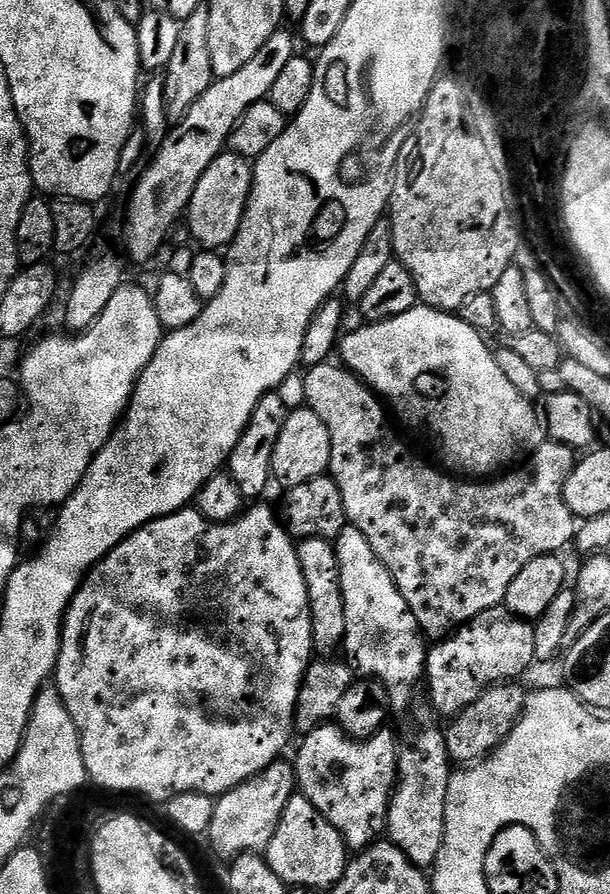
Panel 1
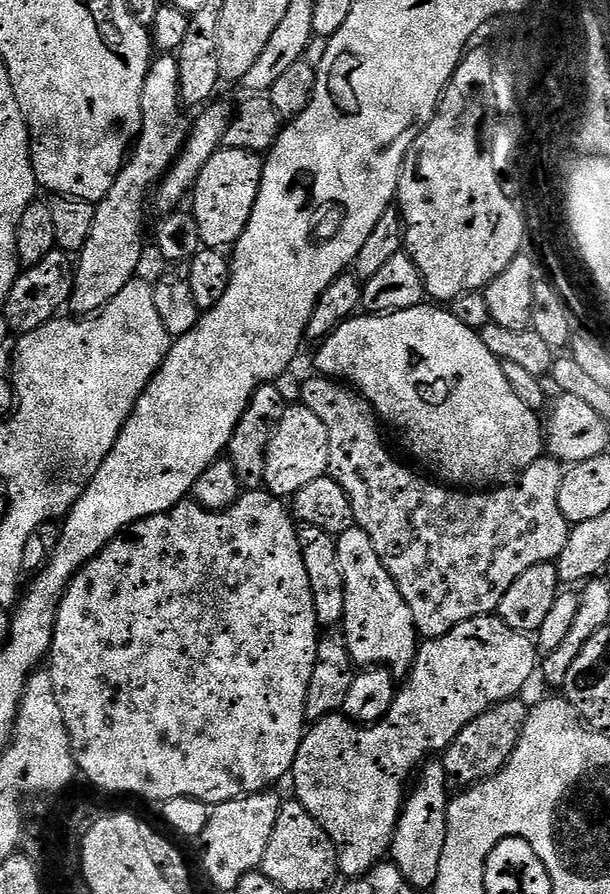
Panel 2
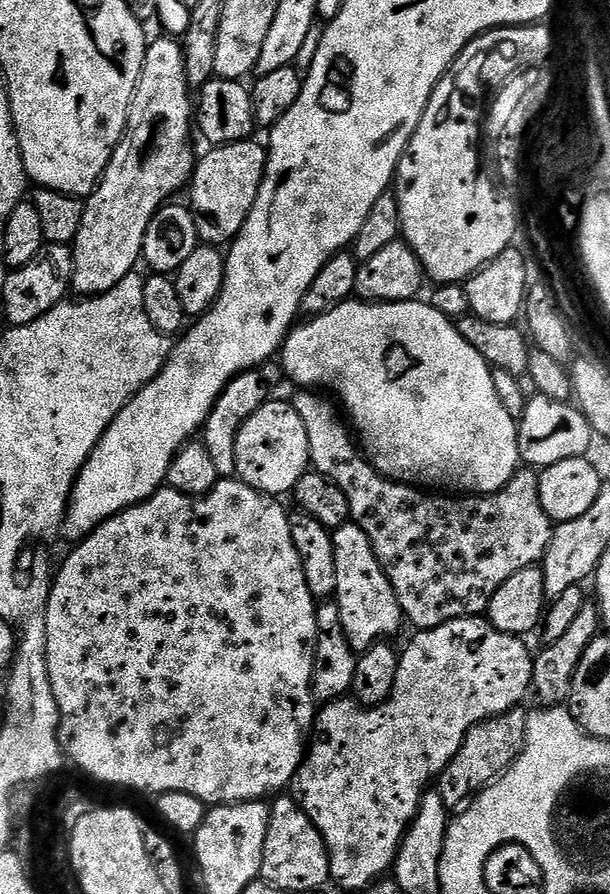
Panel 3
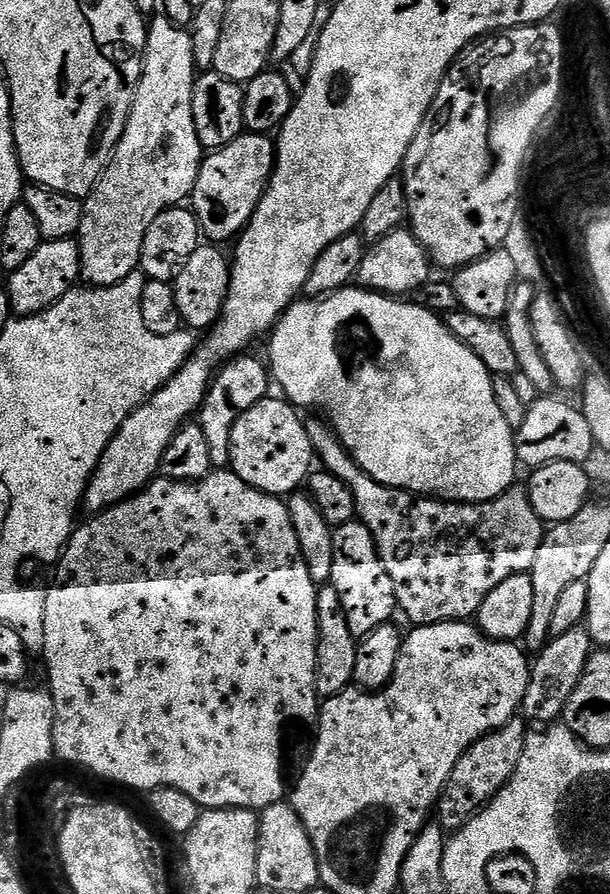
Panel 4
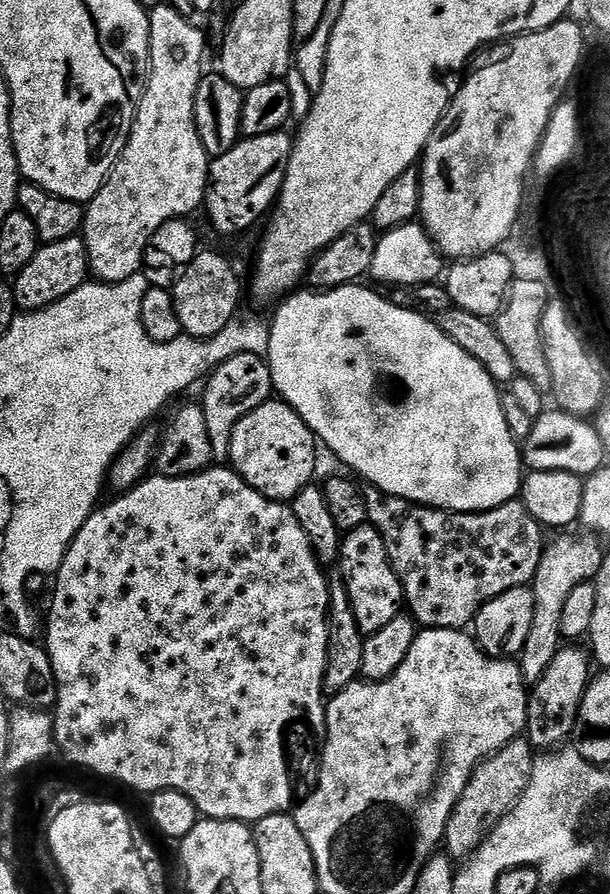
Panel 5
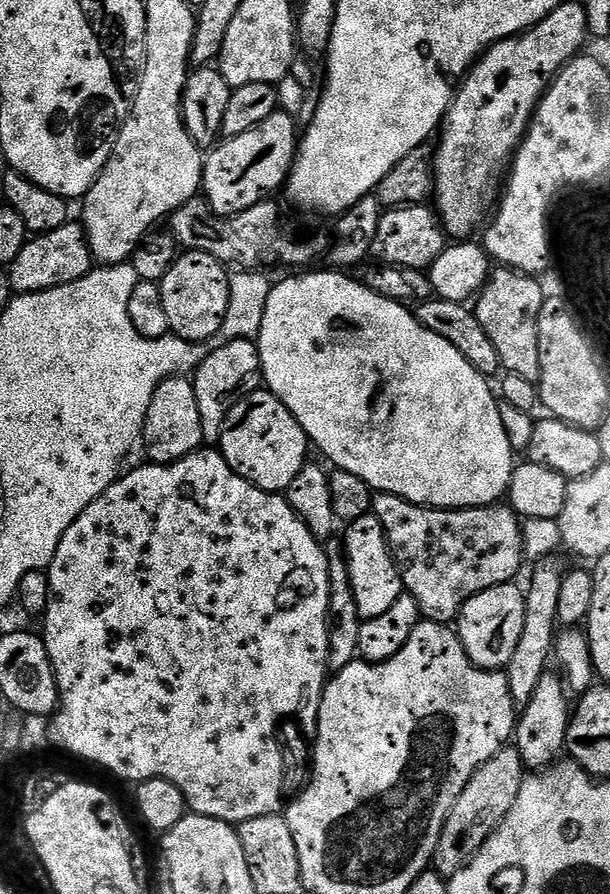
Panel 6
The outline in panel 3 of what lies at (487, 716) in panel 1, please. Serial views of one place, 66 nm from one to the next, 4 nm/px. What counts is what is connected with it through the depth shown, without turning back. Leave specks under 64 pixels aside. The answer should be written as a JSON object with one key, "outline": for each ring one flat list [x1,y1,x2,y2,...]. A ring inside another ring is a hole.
{"outline":[[523,707,511,708,509,712,494,717,469,730,462,742,462,750,452,759,450,766,438,778,438,791,449,810,460,810,480,795,490,784,496,783,512,763,519,758,526,742,528,712]]}

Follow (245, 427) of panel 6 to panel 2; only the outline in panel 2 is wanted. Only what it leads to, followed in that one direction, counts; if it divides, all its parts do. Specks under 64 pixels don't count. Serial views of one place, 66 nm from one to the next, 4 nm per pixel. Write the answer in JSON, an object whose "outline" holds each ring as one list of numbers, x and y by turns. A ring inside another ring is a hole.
{"outline":[[299,402,293,404,293,408,288,408,285,412,283,409,279,413,278,419,271,425,267,444,264,447,263,487,277,498,290,498,298,490,302,490,302,486,306,486,306,482,314,482,314,478,325,475,328,470,326,428,322,426,322,422,318,422,318,418,314,418,314,414,309,408,305,408]]}

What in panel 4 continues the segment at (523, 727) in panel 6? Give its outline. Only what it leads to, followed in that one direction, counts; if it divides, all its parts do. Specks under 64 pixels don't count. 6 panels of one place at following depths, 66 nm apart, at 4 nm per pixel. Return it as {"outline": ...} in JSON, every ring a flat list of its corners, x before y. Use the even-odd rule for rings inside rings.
{"outline":[[581,626,572,632,549,639,543,648,535,653,528,673,528,689,524,699,522,716,525,721,533,720,536,726,552,726,565,715,574,690,586,670,586,662,592,656,594,645,587,627]]}

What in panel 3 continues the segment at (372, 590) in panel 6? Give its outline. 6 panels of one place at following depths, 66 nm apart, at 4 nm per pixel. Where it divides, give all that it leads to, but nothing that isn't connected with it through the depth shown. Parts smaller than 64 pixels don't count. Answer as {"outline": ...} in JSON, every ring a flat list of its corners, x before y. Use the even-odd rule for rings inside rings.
{"outline":[[354,523,343,524,332,532,334,566,338,569,338,586,334,603,342,618,342,630,350,646,358,654,367,652,375,644,387,641,405,623,404,611,370,546,370,538]]}

